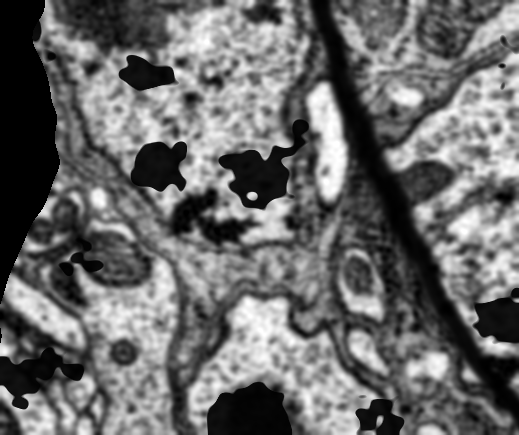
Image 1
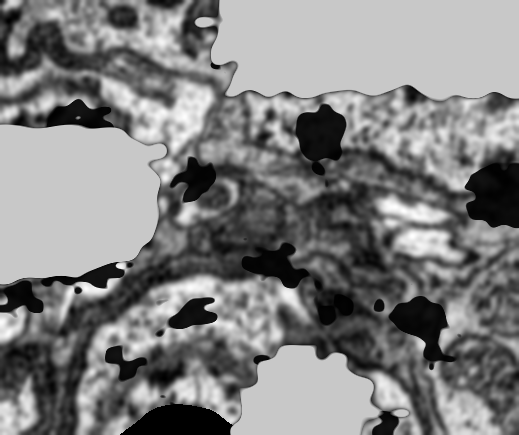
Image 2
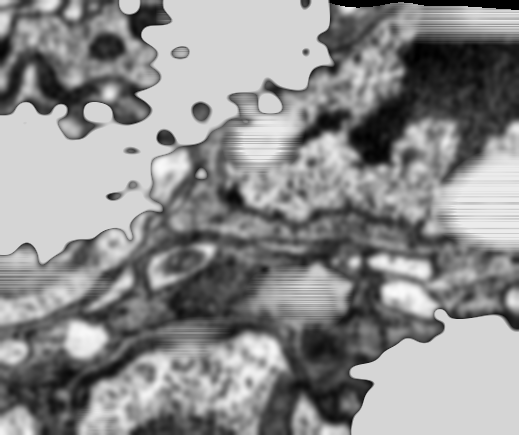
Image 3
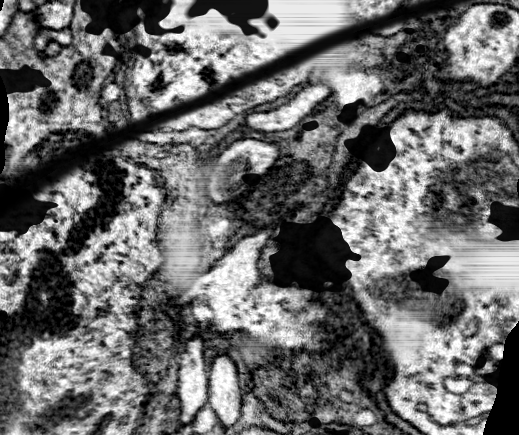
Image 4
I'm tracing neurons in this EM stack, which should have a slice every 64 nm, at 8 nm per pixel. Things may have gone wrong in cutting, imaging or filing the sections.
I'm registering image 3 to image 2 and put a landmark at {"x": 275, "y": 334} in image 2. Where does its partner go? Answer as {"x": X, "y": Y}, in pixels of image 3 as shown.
{"x": 258, "y": 377}

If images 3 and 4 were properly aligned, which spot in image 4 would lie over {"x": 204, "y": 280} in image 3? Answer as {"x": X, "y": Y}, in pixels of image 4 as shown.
{"x": 261, "y": 190}

